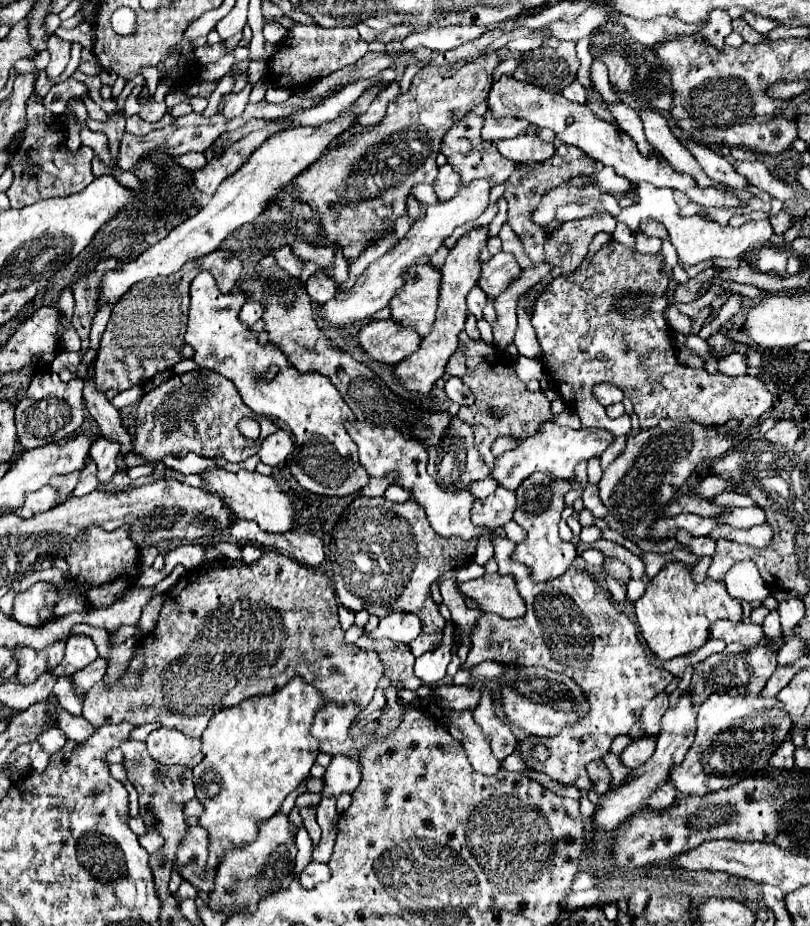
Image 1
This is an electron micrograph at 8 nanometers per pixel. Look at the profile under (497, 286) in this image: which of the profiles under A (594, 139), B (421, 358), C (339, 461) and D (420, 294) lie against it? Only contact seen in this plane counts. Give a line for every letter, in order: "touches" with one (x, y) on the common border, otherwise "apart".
A: apart
B: touches (479, 273)
C: apart
D: apart

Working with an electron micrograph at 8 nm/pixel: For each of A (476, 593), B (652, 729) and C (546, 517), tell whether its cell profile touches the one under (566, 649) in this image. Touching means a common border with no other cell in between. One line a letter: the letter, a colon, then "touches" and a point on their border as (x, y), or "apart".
A: touches (517, 589)
B: touches (646, 704)
C: touches (529, 569)

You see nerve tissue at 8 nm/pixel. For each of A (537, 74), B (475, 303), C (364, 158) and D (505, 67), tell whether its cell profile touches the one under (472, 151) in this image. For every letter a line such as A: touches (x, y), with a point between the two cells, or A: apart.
A: apart
B: apart
C: touches (451, 127)
D: apart

